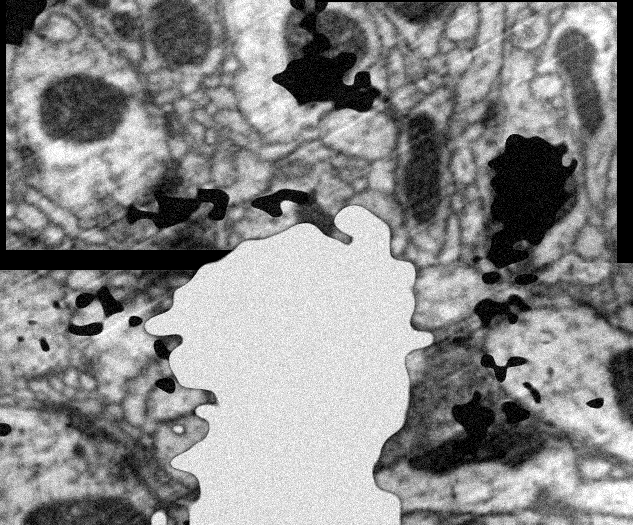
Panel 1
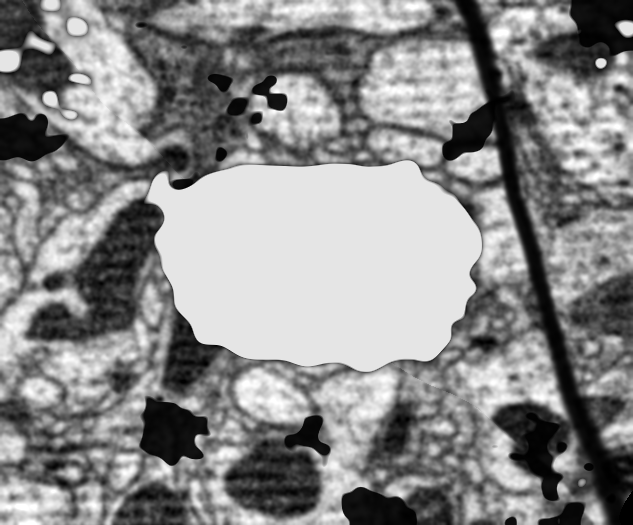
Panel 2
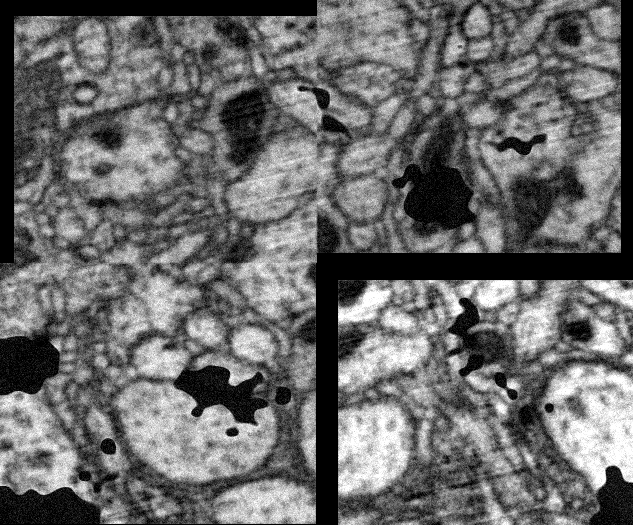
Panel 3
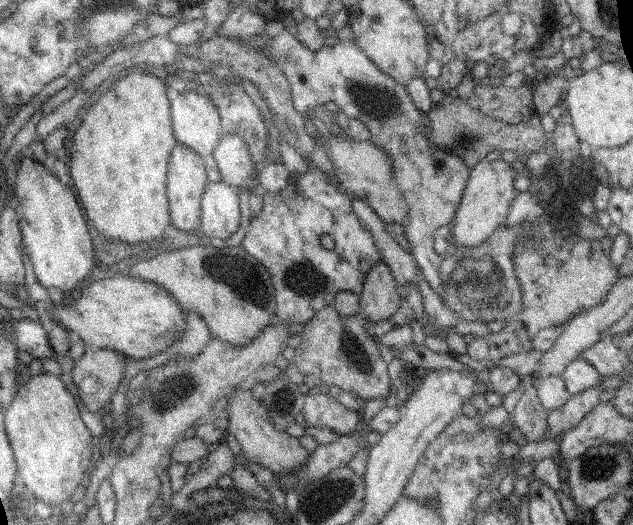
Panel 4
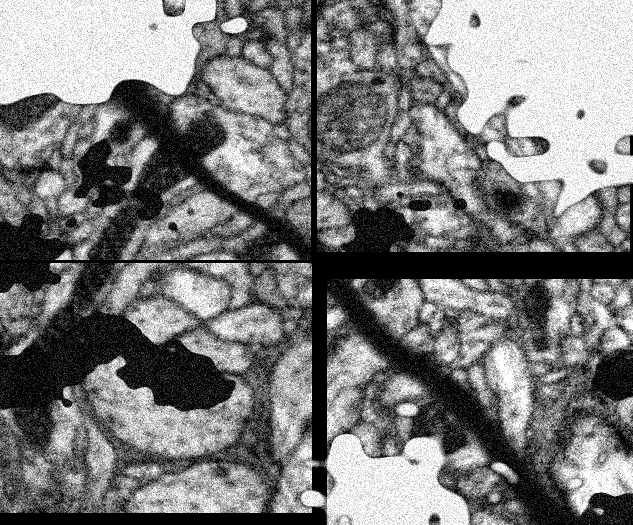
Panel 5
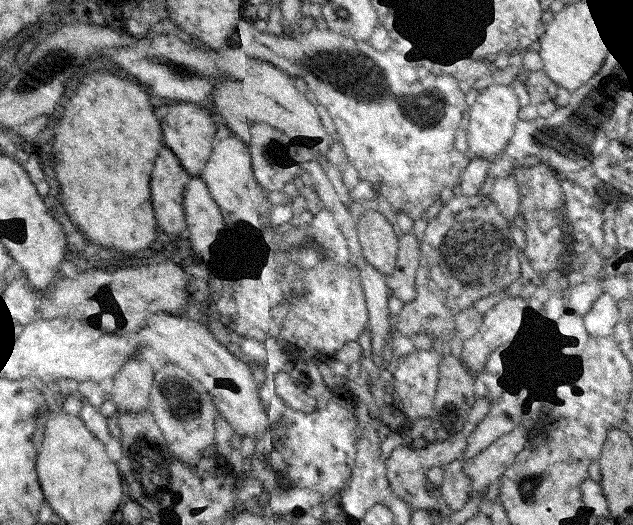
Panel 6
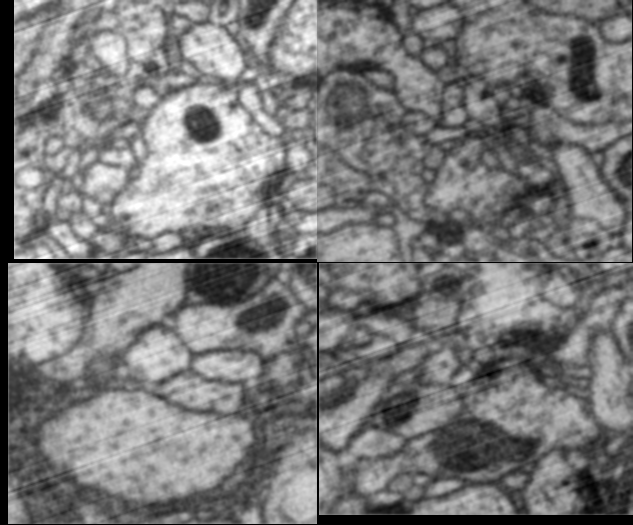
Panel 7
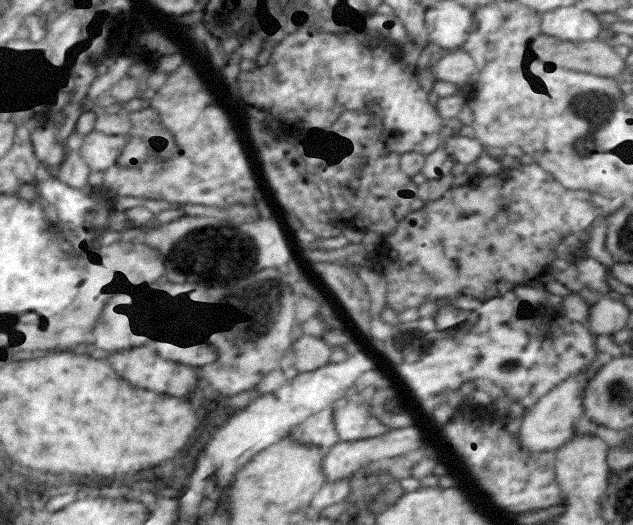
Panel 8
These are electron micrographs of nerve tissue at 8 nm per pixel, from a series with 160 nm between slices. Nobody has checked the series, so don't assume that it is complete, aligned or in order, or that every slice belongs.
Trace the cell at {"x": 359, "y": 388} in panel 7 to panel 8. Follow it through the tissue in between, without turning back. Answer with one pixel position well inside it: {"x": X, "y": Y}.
{"x": 316, "y": 428}

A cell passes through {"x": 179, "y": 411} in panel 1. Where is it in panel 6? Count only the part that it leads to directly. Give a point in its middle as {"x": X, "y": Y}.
{"x": 190, "y": 131}

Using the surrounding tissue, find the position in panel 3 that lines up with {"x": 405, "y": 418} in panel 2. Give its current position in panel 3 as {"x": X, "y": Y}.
{"x": 246, "y": 142}

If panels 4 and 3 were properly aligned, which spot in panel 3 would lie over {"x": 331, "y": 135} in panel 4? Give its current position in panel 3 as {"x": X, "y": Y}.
{"x": 208, "y": 238}

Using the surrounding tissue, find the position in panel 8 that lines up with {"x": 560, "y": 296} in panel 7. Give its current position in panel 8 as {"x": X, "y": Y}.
{"x": 554, "y": 342}

